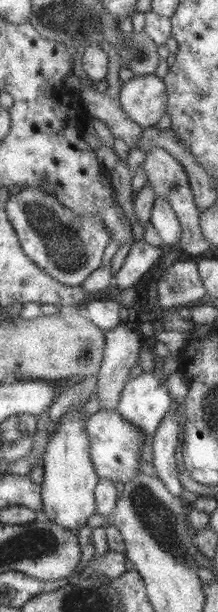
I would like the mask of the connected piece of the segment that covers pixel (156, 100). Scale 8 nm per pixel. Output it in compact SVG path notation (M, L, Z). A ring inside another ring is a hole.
M156 74L134 76L123 84L120 100L132 120L145 129L156 127L169 112L169 87Z

